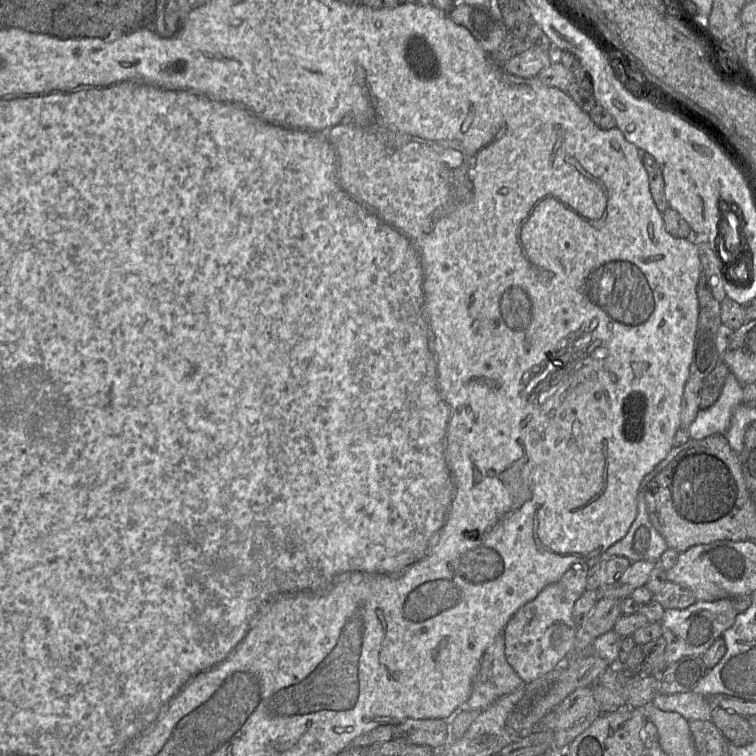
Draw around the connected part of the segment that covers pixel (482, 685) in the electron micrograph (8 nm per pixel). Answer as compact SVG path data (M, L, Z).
M500 634L482 657L468 701L460 710L483 711L500 697L524 689L520 678L505 656L505 637Z

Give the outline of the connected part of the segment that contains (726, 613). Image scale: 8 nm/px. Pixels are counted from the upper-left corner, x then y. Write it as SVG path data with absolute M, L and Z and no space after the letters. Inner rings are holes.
M731 598L696 601L684 609L665 609L660 624L666 640L666 667L686 656L702 656L734 624L737 614Z

